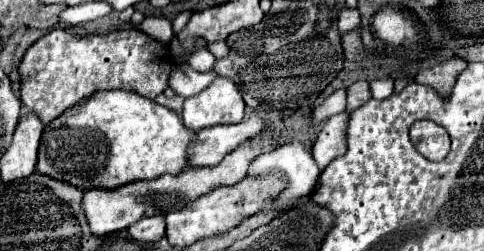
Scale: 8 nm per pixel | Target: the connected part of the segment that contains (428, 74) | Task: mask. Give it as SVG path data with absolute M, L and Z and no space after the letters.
M452 57L440 65L434 65L430 69L424 69L416 75L416 83L424 83L436 89L436 93L442 98L447 98L454 87L454 81L458 73L466 67L468 63L460 57Z

